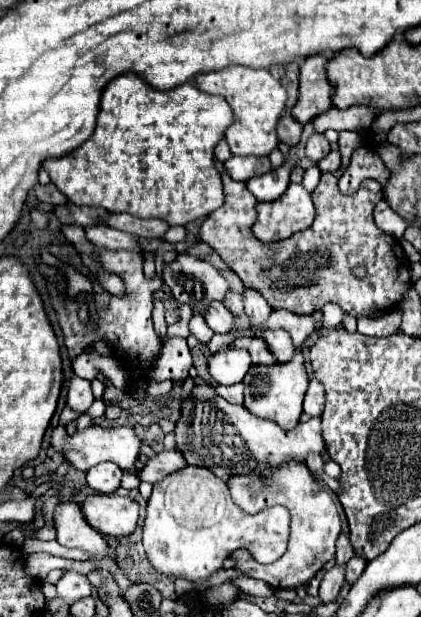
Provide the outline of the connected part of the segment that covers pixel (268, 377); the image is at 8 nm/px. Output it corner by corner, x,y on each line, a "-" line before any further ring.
297,355
295,361
289,363
277,363
271,367
265,365
253,365
249,373
243,379
245,385
245,403
247,411
251,411
255,417
271,419
283,429
291,429
299,423
299,417
303,413
303,395
307,391
307,373
303,367
301,355

